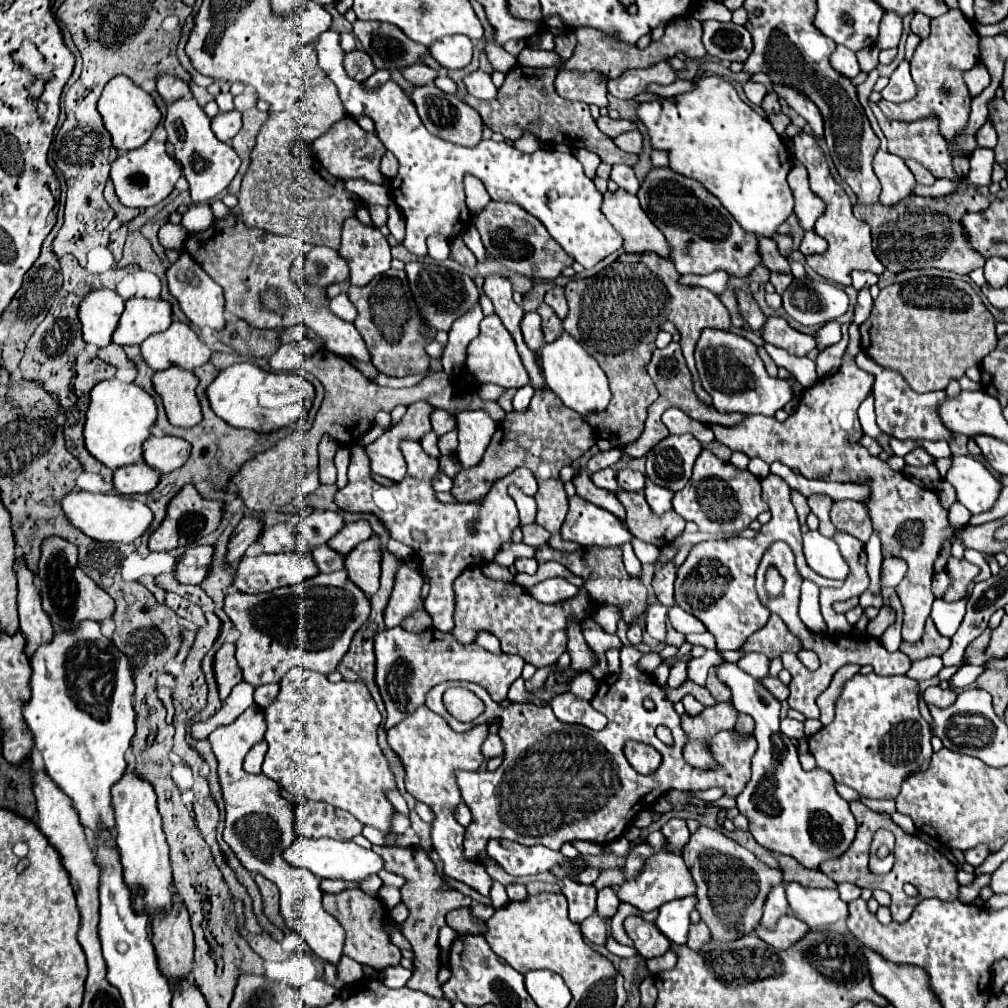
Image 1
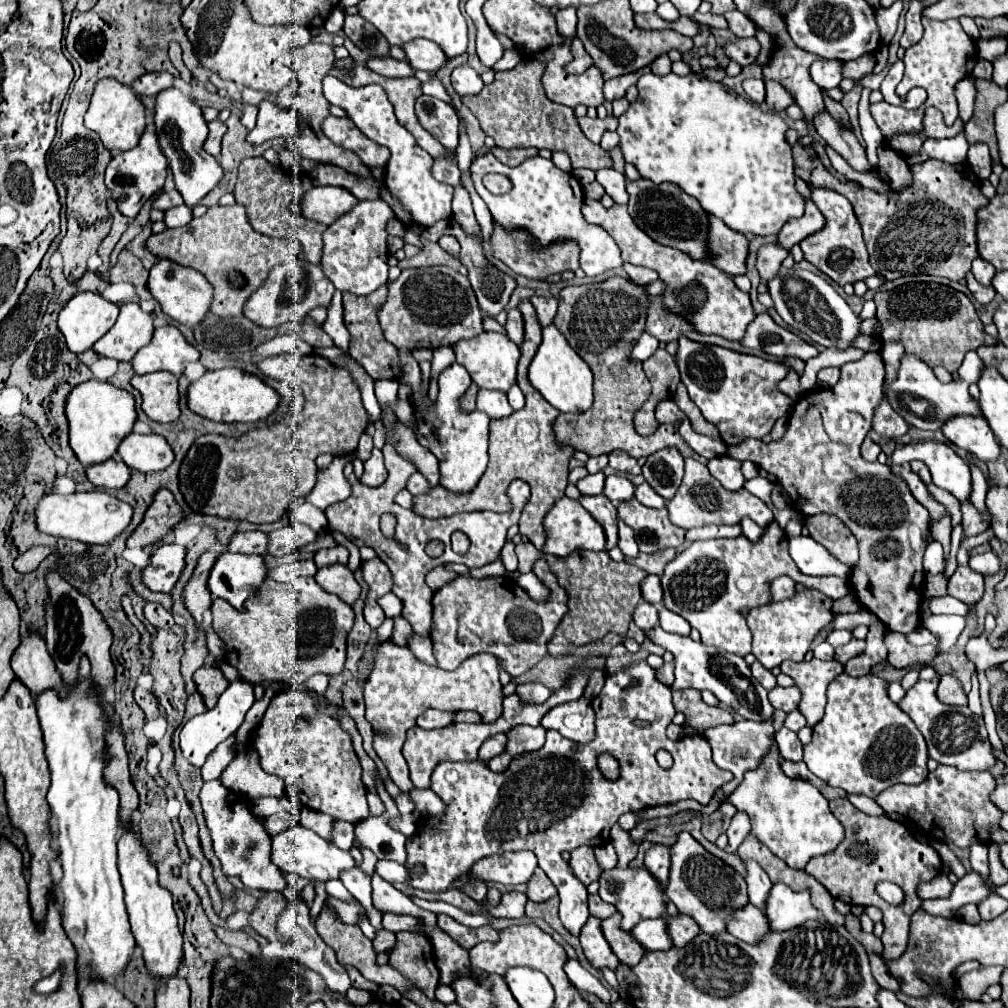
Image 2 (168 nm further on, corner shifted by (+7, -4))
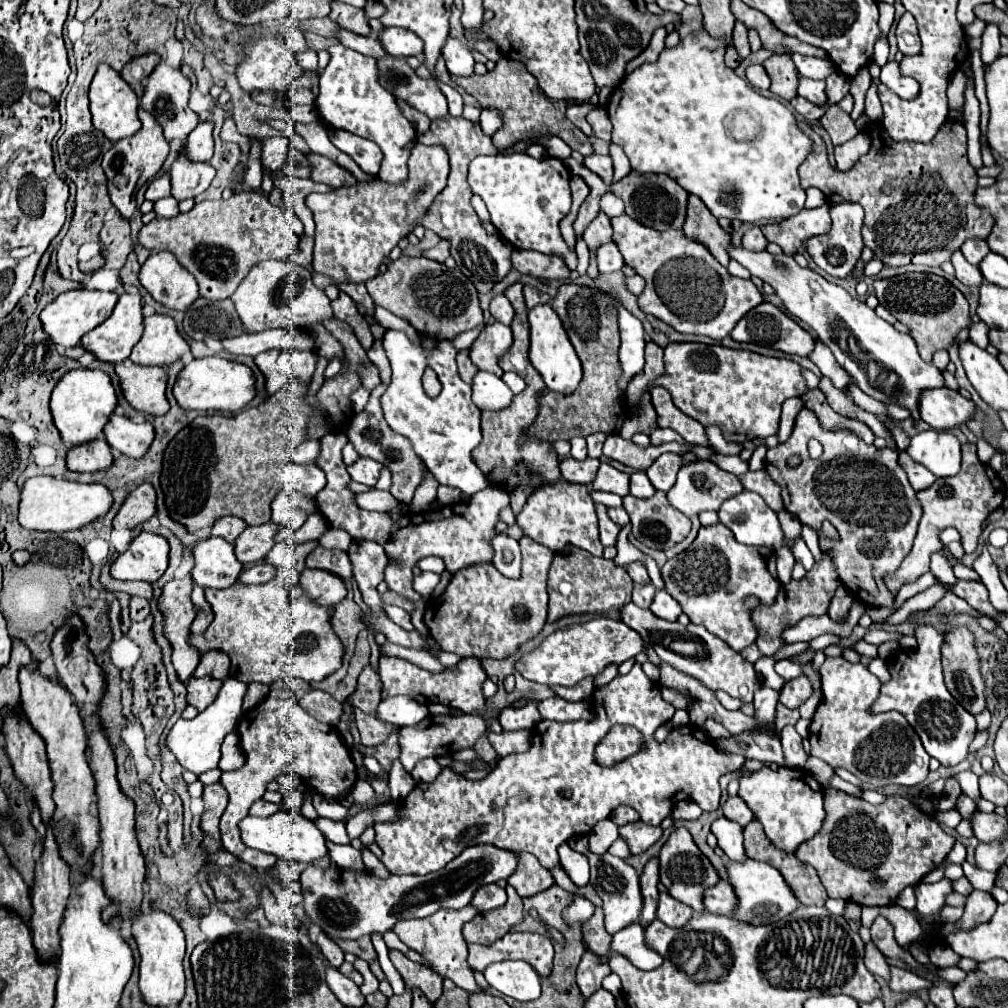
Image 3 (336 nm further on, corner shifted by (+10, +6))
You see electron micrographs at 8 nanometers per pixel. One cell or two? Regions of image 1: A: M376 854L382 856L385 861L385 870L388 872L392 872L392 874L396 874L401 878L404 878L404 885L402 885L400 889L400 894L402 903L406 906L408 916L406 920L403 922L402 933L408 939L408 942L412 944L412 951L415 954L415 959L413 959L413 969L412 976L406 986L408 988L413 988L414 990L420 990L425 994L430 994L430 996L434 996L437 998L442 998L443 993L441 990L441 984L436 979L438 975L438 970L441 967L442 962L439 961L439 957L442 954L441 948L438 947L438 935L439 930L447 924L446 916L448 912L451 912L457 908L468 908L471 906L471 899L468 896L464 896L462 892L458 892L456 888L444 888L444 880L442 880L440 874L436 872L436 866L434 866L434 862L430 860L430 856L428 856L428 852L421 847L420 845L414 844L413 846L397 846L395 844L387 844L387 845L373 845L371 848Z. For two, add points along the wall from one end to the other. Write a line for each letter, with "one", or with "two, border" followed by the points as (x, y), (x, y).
A: one

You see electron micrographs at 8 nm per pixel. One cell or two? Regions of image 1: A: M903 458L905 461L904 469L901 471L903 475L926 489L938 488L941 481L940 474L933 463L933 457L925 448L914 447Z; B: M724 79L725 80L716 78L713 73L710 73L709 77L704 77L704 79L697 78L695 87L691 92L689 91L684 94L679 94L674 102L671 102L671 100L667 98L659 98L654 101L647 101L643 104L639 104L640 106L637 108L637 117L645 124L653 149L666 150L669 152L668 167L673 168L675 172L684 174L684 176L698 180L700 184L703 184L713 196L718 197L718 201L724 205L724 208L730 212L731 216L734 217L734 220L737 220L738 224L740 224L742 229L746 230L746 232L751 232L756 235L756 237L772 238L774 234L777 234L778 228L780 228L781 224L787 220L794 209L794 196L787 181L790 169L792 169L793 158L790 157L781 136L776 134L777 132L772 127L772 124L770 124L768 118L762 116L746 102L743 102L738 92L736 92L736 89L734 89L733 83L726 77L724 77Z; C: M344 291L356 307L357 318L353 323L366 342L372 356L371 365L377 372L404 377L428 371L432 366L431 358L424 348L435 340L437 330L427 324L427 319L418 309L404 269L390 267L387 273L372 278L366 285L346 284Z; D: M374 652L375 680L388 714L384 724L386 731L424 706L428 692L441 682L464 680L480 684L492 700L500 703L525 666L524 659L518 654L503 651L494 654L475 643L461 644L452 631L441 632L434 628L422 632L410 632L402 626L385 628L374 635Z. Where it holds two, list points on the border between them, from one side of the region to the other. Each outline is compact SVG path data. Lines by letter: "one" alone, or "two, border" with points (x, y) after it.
A: two, border (932, 463), (920, 466), (905, 465)
B: one
C: one
D: one

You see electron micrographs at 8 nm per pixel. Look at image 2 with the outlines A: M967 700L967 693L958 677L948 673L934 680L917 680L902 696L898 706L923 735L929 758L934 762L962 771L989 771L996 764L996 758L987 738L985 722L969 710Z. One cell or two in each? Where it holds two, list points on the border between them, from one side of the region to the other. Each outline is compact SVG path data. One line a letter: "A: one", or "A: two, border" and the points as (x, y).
A: two, border (939, 676), (936, 695), (943, 702), (966, 707)

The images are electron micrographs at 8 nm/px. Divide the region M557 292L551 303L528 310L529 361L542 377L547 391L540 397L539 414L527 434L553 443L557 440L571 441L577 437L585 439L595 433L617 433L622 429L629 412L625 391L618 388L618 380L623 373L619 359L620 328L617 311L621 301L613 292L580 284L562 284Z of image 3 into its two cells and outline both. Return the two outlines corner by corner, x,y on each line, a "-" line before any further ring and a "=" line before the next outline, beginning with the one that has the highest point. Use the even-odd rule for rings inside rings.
562,284
557,292
555,298
551,299
551,306
582,363
583,377
573,394
562,395
550,389
543,393
539,400
539,414
527,434
553,443
557,440
571,441
577,437
585,439
595,433
617,433
622,429
629,412
625,391
618,388
618,380
623,373
619,359
617,311
621,301
613,292
580,284
=
551,303
541,304
528,310
529,321
529,361
540,374
547,389
562,395
573,394
583,377
582,363
568,339
562,322

